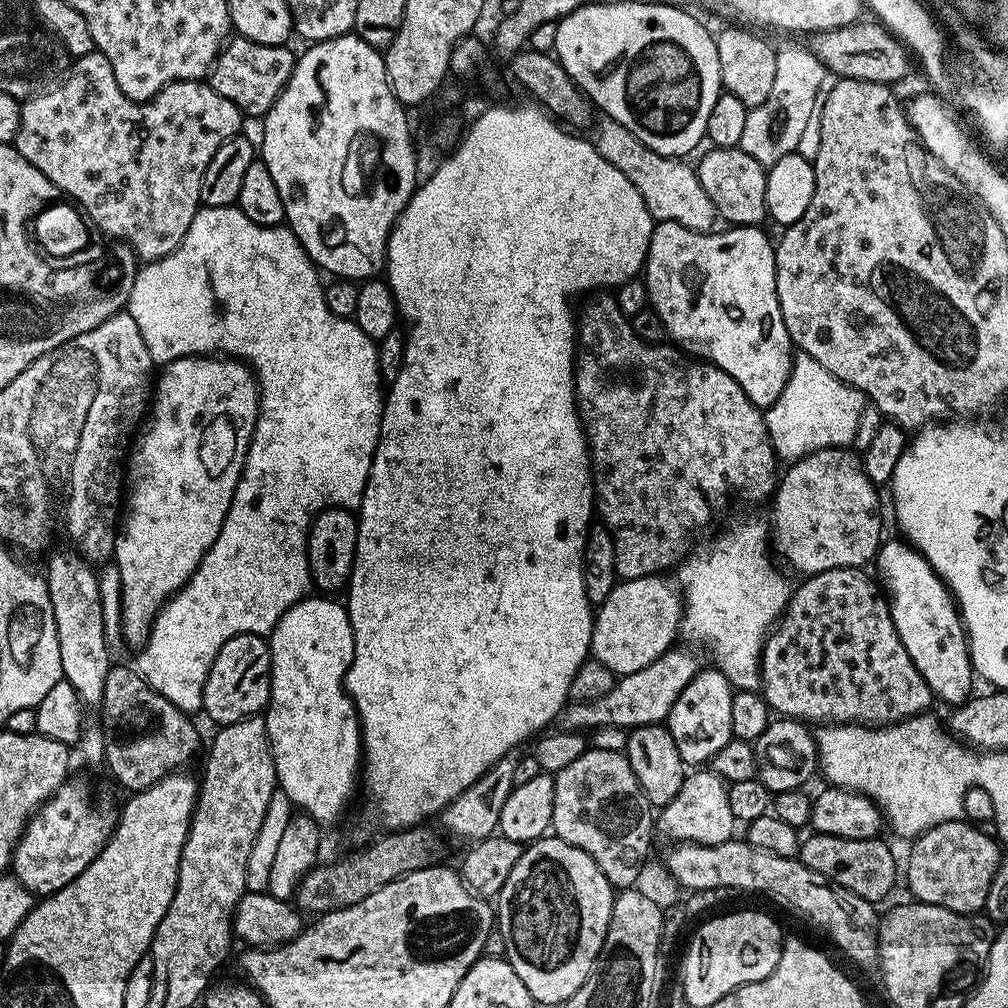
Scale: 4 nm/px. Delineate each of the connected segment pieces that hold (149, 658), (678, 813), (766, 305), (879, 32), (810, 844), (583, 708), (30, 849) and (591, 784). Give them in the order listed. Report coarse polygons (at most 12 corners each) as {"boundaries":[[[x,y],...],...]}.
{"boundaries":[[[194,214],[127,312],[260,389],[222,530],[134,667],[186,713],[313,587],[385,393],[291,228]],[[711,770],[685,775],[658,812],[672,842],[721,844],[738,823],[729,785]],[[758,226],[653,227],[667,339],[767,410],[791,377]],[[883,24],[815,33],[843,79],[896,86],[914,68]],[[882,839],[799,841],[798,859],[881,902],[896,884],[896,856]],[[673,646],[594,702],[564,705],[561,732],[664,724],[702,664]],[[75,778],[28,820],[11,875],[54,895],[92,862],[117,817]],[[624,752],[554,776],[551,831],[628,890],[654,809]]]}

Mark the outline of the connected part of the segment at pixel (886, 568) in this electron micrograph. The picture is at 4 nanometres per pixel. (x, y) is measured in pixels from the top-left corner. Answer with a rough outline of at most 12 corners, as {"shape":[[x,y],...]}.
{"shape":[[907,540],[874,559],[892,621],[933,697],[973,695],[948,585]]}

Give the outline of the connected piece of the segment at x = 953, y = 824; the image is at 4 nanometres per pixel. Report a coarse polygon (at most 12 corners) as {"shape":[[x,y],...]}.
{"shape":[[958,819],[911,841],[919,903],[983,909],[1001,845]]}

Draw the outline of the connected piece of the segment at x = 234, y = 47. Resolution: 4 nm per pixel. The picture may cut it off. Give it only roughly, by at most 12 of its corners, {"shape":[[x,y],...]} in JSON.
{"shape":[[232,38],[212,89],[263,118],[298,59],[283,44]]}

